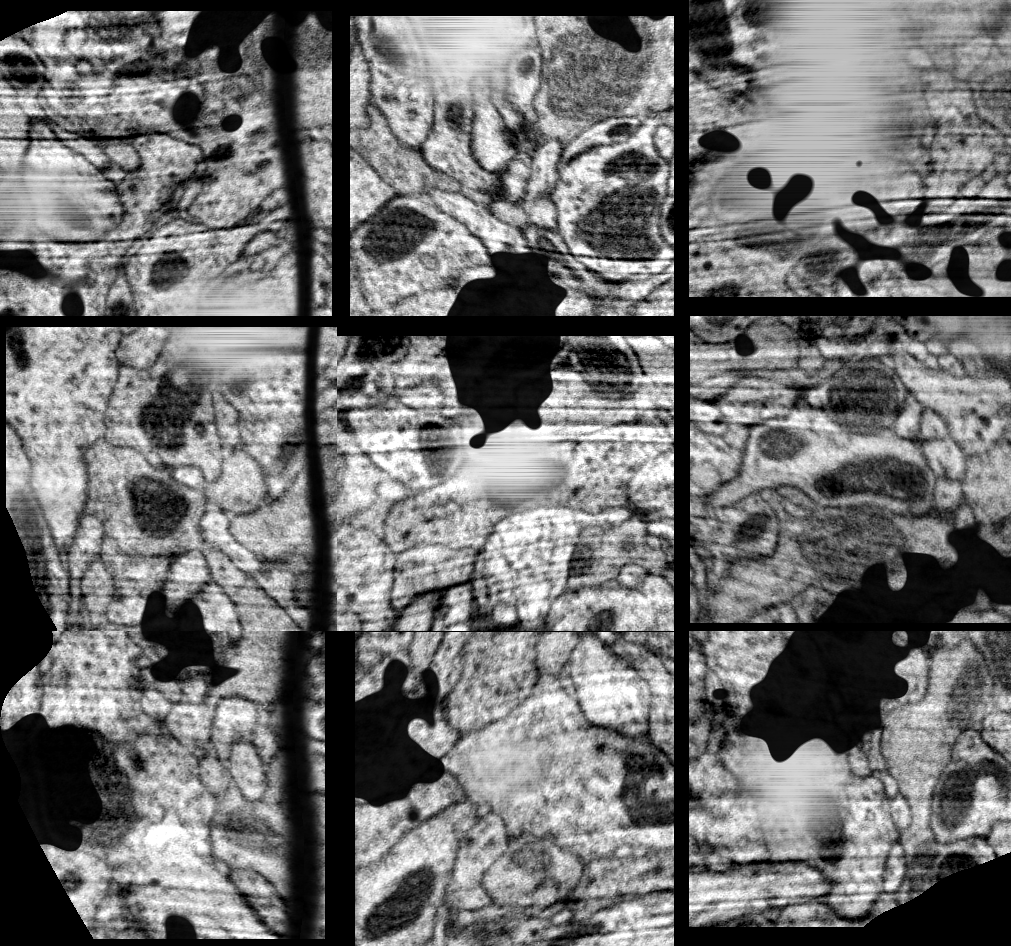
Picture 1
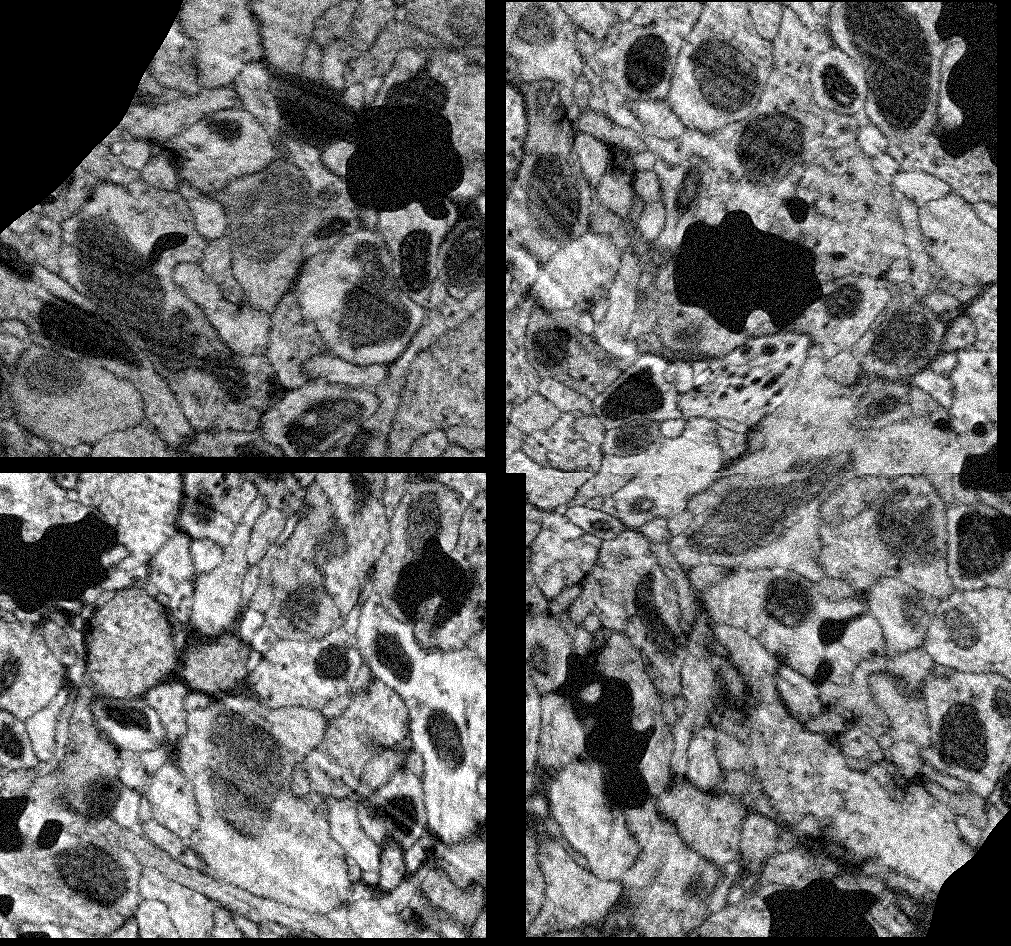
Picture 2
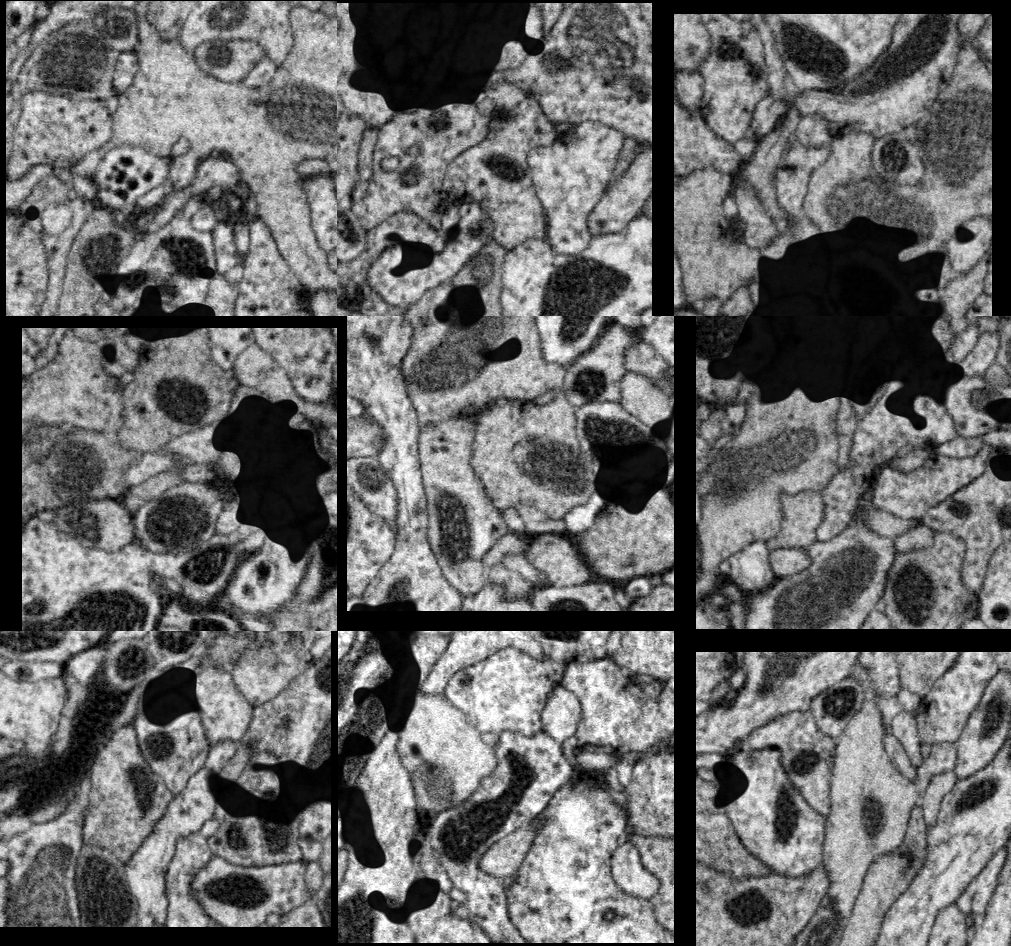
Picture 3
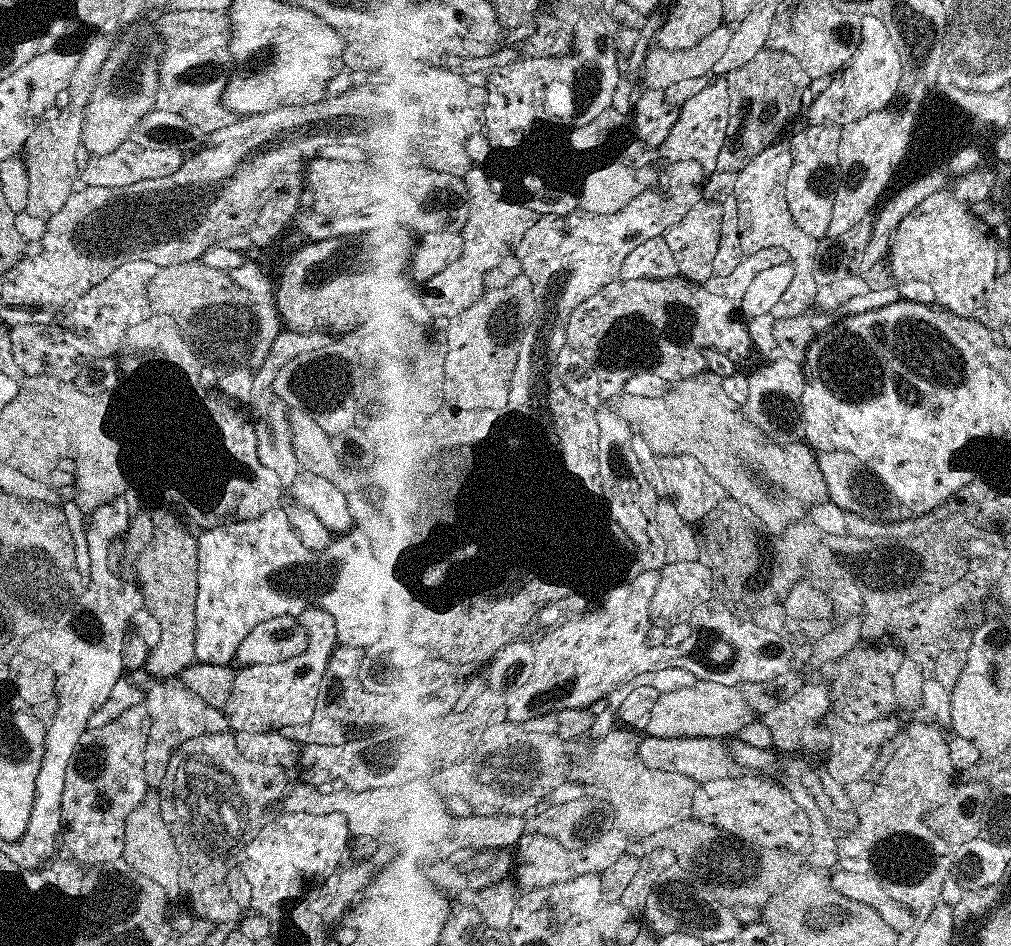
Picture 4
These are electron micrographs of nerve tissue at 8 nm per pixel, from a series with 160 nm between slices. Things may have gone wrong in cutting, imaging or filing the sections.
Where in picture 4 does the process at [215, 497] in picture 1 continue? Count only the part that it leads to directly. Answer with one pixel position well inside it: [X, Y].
[215, 319]

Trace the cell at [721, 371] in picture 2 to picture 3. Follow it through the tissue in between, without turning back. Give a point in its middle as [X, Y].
[125, 174]

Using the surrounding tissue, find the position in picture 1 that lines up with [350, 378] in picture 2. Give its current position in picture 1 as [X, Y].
[588, 268]

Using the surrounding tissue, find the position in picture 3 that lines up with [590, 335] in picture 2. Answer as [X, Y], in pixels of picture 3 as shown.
[155, 368]

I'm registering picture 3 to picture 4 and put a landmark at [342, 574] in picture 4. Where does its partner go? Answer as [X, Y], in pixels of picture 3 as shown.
[548, 302]

